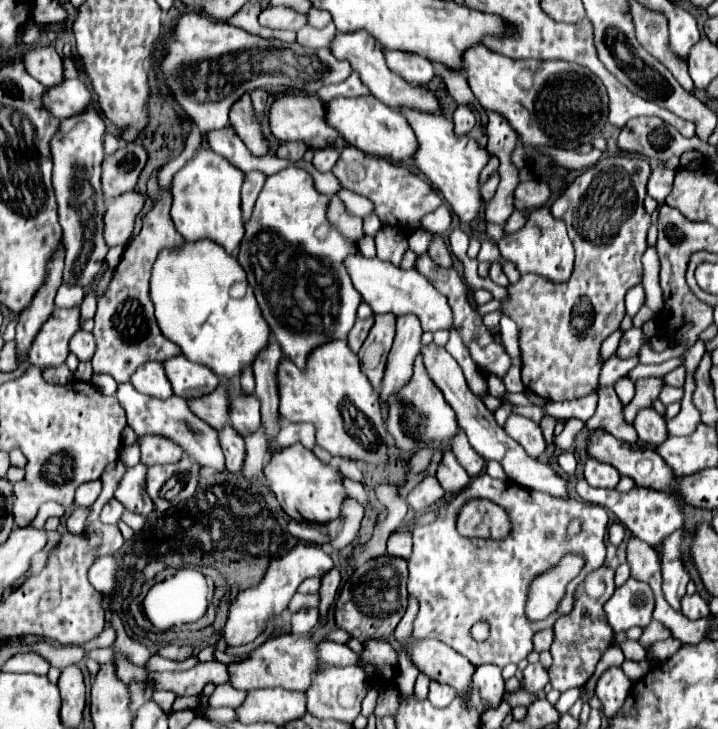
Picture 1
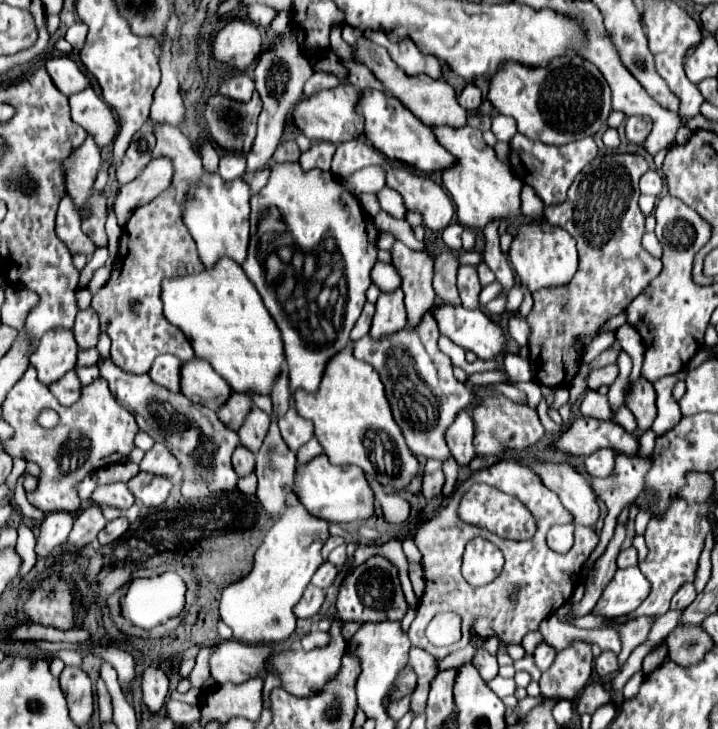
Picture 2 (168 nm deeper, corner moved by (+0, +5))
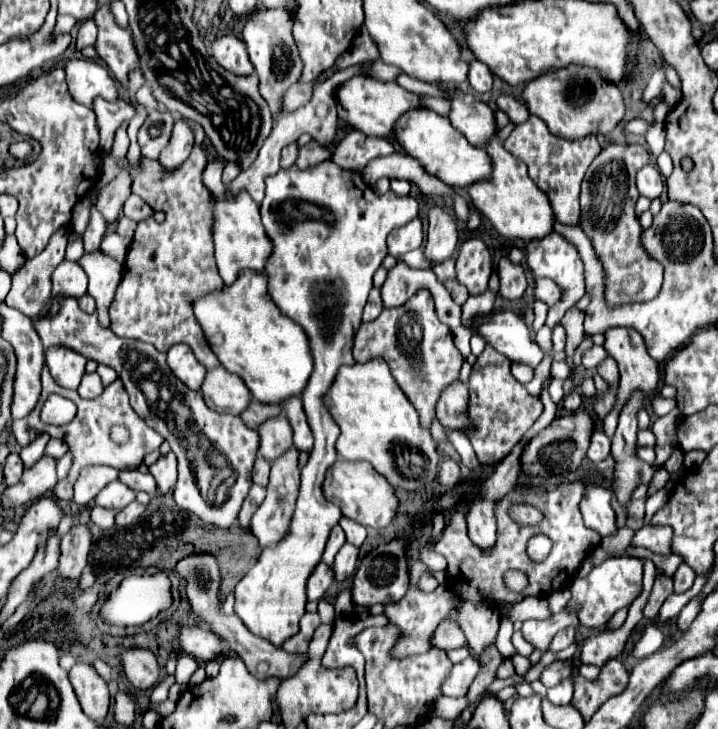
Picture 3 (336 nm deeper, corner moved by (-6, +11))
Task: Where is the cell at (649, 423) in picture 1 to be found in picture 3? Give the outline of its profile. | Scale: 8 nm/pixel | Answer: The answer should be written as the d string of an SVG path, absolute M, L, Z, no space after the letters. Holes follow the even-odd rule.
M610 328L610 330L606 330L604 348L618 362L618 370L620 370L620 384L618 384L616 402L614 402L614 408L610 410L610 414L604 418L604 432L606 434L612 436L612 414L620 414L622 406L630 400L632 392L636 392L636 390L642 392L650 400L656 416L664 416L664 414L668 414L670 410L676 408L676 400L666 400L656 392L658 384L660 384L660 368L658 368L658 362L648 354L640 332L634 332L632 328Z

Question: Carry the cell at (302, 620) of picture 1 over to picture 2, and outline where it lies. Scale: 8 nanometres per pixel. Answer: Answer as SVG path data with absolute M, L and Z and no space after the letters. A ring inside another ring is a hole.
M310 584L310 586L304 590L302 600L296 604L294 614L296 614L298 618L312 618L314 614L318 614L322 602L324 602L324 590Z

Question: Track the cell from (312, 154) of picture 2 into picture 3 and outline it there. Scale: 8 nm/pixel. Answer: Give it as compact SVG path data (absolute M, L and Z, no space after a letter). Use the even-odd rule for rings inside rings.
M312 140L310 144L306 144L306 146L300 148L296 166L304 170L304 168L316 166L316 164L320 164L320 162L324 162L324 160L330 160L330 158L332 158L332 152L330 152L326 146L322 146L322 144L318 144L316 140Z

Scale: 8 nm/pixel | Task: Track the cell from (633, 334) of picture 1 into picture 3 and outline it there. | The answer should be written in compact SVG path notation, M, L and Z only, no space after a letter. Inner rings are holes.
M594 346L592 350L588 350L582 358L582 364L584 368L596 368L598 364L602 364L604 360L608 358L608 352L602 348L602 346Z

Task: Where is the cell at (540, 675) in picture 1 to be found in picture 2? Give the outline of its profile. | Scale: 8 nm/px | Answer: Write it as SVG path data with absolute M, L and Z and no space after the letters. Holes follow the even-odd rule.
M542 642L542 644L536 648L536 652L534 652L534 660L536 660L536 664L538 664L538 668L540 668L542 672L550 668L550 664L554 662L554 658L556 658L556 650L554 650L552 646L548 646L546 642Z

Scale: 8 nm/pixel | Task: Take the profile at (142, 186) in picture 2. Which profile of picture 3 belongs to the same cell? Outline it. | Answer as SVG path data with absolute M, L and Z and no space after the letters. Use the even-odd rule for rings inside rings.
M176 120L172 138L170 138L168 146L160 152L160 158L158 158L160 166L166 172L172 172L174 168L178 168L186 160L186 156L190 156L192 146L194 146L192 128L184 120Z

